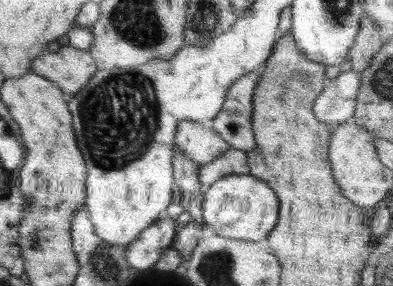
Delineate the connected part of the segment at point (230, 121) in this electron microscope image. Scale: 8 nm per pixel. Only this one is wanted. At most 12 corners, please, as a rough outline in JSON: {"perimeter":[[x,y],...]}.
{"perimeter":[[267,64],[236,80],[211,128],[232,148],[256,148],[253,96]]}

